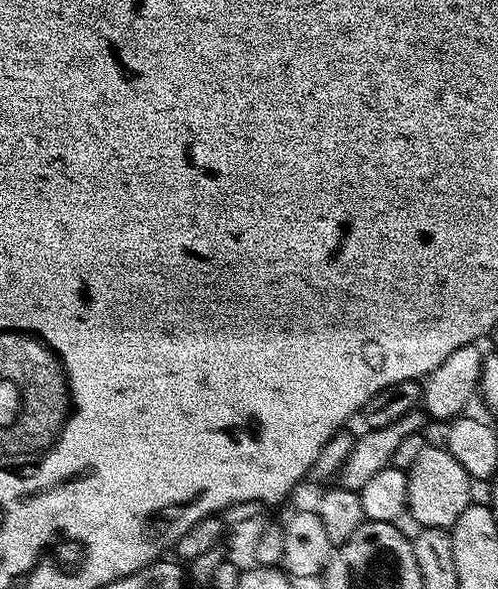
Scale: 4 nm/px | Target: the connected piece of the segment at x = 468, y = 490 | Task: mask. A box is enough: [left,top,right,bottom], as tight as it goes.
[407,446,474,529]

